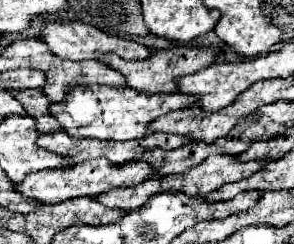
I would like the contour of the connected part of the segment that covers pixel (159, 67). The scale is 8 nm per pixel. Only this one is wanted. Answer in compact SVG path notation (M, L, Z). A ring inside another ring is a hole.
M172 47L166 51L154 51L146 59L138 61L124 61L118 55L104 55L102 63L120 71L126 79L126 87L138 91L138 93L176 93L176 79L182 75L192 75L200 71L202 67L208 67L214 63L216 49L212 47Z

